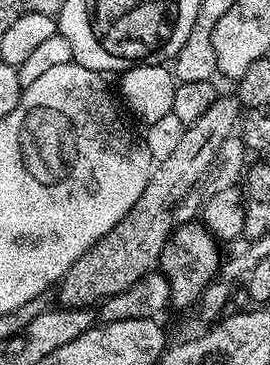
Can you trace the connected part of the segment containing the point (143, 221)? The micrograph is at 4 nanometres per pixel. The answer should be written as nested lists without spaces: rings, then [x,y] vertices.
[[[221,95],[218,96],[215,103],[211,103],[211,107],[207,107],[207,111],[203,111],[203,115],[199,115],[199,119],[195,119],[195,123],[185,127],[183,139],[179,139],[179,147],[175,147],[171,156],[160,161],[154,168],[147,187],[143,187],[143,195],[139,195],[133,210],[115,227],[111,227],[111,231],[105,238],[96,241],[83,255],[79,255],[79,259],[75,259],[75,263],[69,268],[69,272],[61,278],[59,282],[59,301],[64,308],[88,309],[100,306],[101,302],[106,301],[108,297],[114,297],[119,295],[121,291],[127,291],[127,287],[131,287],[131,283],[139,283],[139,279],[143,279],[143,275],[152,273],[158,268],[163,247],[169,241],[169,237],[175,228],[173,212],[176,211],[177,204],[200,181],[202,184],[206,180],[209,170],[213,167],[216,157],[219,155],[220,147],[222,147],[225,140],[234,136],[242,116],[243,106],[236,96],[229,95],[229,97],[225,97],[225,95]]]

